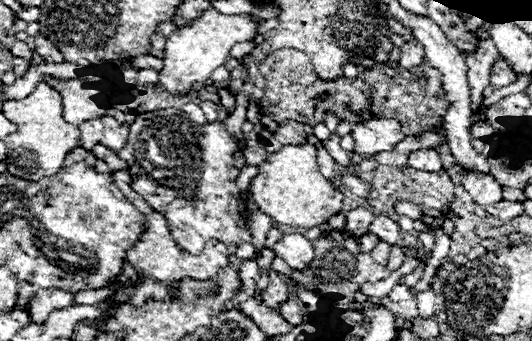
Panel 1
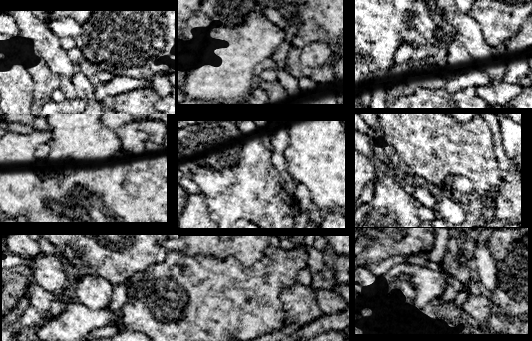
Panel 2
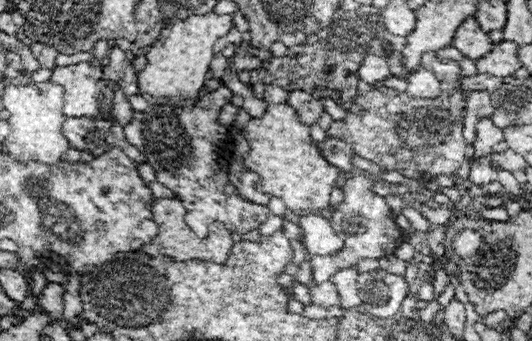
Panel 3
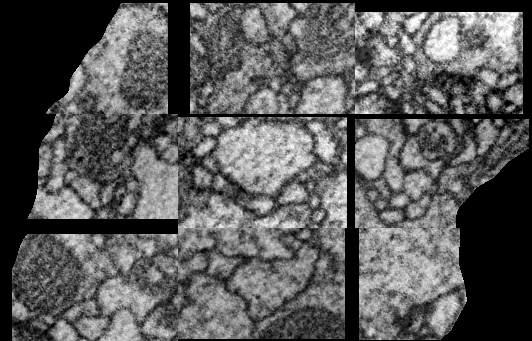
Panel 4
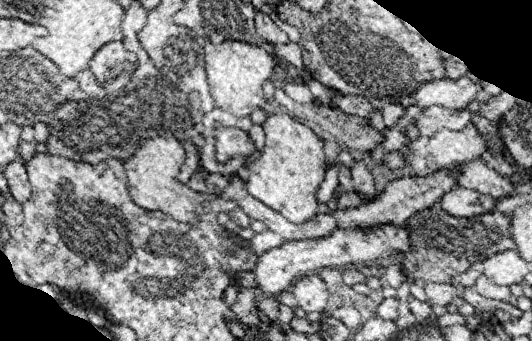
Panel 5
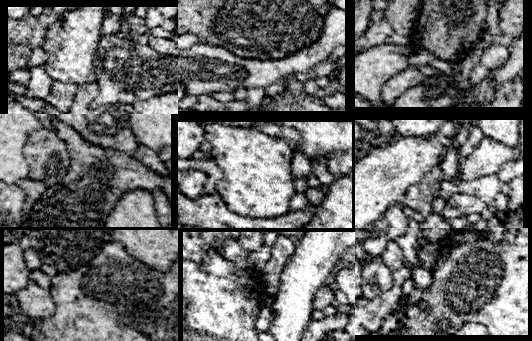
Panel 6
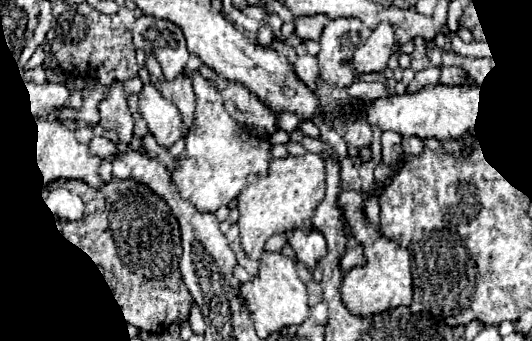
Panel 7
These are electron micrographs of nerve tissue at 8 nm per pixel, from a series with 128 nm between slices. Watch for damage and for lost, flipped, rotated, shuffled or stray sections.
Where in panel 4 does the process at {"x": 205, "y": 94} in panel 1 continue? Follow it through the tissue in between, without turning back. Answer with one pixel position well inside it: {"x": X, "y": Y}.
{"x": 178, "y": 127}

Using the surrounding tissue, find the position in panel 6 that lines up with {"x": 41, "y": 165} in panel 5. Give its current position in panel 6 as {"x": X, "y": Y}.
{"x": 53, "y": 277}

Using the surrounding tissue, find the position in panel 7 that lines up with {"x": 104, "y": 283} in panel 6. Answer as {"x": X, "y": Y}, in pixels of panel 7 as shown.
{"x": 443, "y": 296}

